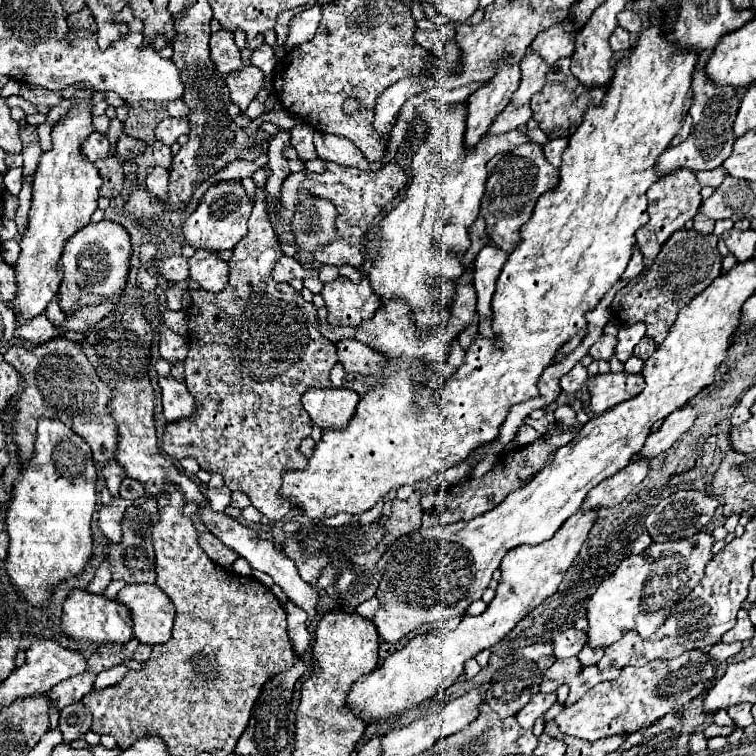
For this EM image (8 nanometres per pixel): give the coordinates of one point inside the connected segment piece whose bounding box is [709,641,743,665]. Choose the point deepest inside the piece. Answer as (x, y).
(720, 651)

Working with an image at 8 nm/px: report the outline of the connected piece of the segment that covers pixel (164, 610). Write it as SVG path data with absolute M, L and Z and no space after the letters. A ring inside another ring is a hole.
M125 585L117 601L131 611L133 635L139 643L159 645L171 639L175 607L157 585Z

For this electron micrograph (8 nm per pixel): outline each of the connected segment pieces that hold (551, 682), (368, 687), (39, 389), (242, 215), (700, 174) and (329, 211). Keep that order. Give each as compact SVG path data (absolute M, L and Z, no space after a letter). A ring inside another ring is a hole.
M569 657L563 661L555 661L545 673L543 673L543 681L539 685L540 692L556 691L561 685L569 687L569 699L567 705L572 705L587 689L591 689L593 685L619 677L619 669L605 669L605 671L597 671L597 667L585 667L579 663L577 657Z
M577 511L565 521L561 529L557 529L557 533L547 543L521 545L511 549L501 561L501 579L495 589L495 597L481 615L463 615L455 631L435 629L409 639L409 643L401 651L389 655L383 665L359 677L351 685L347 705L365 721L387 719L403 709L419 705L421 701L453 685L463 673L463 663L467 659L499 643L527 613L531 613L537 605L541 605L557 591L563 575L581 551L581 545L587 539L595 517L597 513Z
M55 337L33 351L23 347L9 347L3 355L7 363L11 363L27 381L27 389L17 401L17 415L13 419L15 443L19 445L19 457L27 461L31 457L31 449L35 443L35 425L39 417L59 419L75 433L79 433L91 447L93 459L97 463L105 463L113 459L117 433L115 421L107 417L107 401L111 399L111 391L103 381L99 381L95 369L83 355L79 343L71 343L65 337Z
M221 181L207 189L203 195L197 211L193 211L187 221L183 223L183 237L185 241L195 249L207 249L207 251L221 251L221 249L233 249L235 243L239 243L247 235L247 219L251 215L253 201L245 193L241 181Z
M719 167L719 169L713 169L713 171L697 171L697 181L701 185L709 185L709 187L719 187L721 181L725 179L725 169Z
M301 189L299 191L299 205L295 209L295 215L291 219L291 231L295 235L295 243L297 243L297 259L305 265L311 265L309 269L317 269L319 271L319 281L321 283L331 283L337 281L339 275L339 267L331 267L331 265L323 265L315 259L315 249L321 249L323 245L333 243L339 235L337 235L337 227L335 227L335 219L337 219L337 211L335 211L335 203L323 199L323 197L311 197L309 191Z

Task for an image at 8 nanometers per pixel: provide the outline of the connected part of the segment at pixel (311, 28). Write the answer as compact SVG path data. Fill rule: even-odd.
M315 5L303 13L299 13L289 27L289 37L287 37L287 49L293 49L305 41L311 41L317 27L319 27L319 19L321 19L321 7Z

